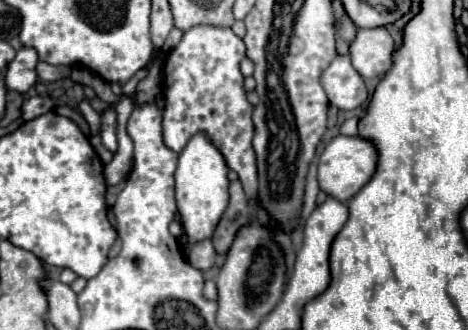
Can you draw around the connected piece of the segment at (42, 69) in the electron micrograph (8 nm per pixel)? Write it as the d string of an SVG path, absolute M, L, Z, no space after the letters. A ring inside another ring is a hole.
M39 63L37 65L37 75L41 81L49 83L49 81L59 81L65 77L63 73L63 67L55 67L55 65L49 65L49 63Z

